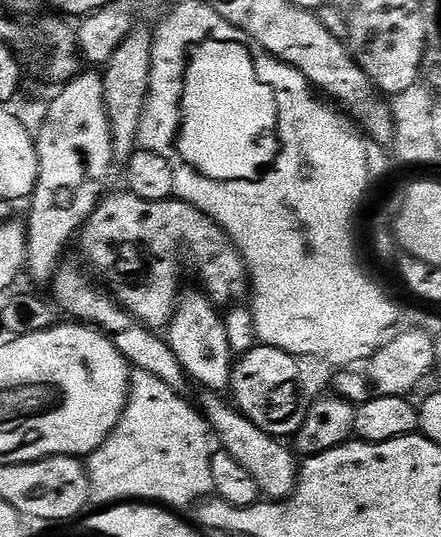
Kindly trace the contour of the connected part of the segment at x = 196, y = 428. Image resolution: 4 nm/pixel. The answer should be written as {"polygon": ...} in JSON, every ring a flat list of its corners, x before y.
{"polygon":[[135,369,129,374,128,406,124,410,123,419,102,447,89,454,86,461,93,504,106,507,123,501,149,501,179,509,178,507,193,506,215,492,210,470,214,452,210,447,210,427,201,412,186,400,185,396,166,386,162,379,157,379,146,371]]}

